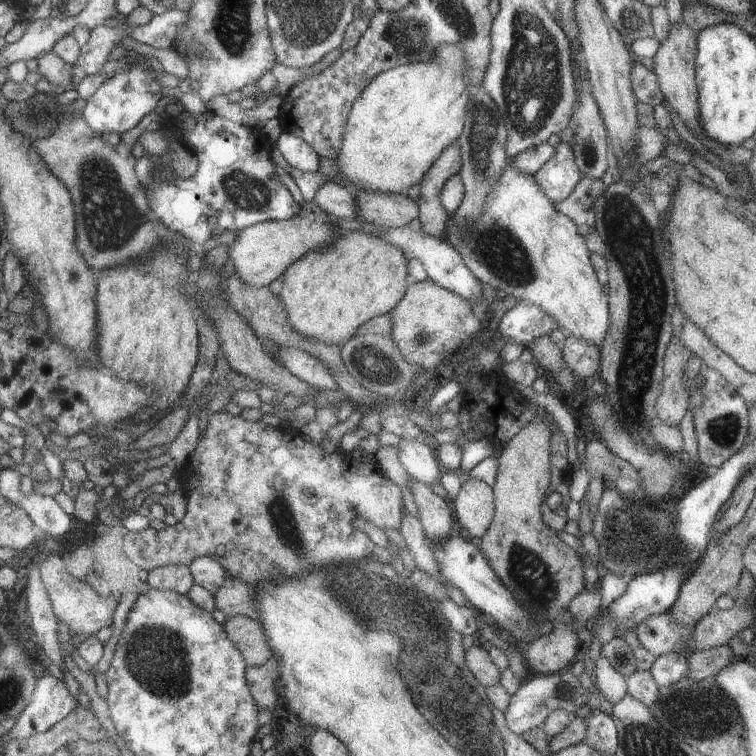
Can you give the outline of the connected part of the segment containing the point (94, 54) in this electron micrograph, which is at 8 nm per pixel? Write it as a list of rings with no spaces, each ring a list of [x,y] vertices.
[[[123,23],[112,28],[102,24],[91,28],[88,42],[81,45],[81,51],[75,65],[80,66],[87,75],[98,73],[114,48],[114,43],[128,36],[132,30],[133,26]]]

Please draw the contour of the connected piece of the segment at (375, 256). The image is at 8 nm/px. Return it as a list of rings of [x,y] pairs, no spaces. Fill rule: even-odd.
[[[362,229],[338,232],[340,234],[331,243],[308,251],[288,265],[281,278],[283,288],[279,297],[288,313],[290,324],[300,334],[327,345],[341,346],[353,336],[359,326],[396,308],[407,291],[408,259],[401,248],[390,244],[376,233]]]

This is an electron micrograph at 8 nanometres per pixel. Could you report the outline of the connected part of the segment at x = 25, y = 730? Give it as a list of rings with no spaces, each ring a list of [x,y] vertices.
[[[43,672],[18,722],[12,730],[2,736],[5,746],[12,739],[43,733],[66,718],[76,707],[77,700],[68,691],[66,683]]]

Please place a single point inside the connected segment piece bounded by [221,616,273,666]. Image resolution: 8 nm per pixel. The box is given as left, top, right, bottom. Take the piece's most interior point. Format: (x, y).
(247, 634)

